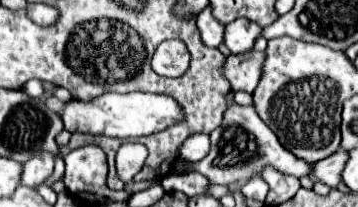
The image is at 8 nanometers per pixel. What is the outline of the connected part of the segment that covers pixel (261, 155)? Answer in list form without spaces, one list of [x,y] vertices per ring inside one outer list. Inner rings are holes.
[[[232,103],[224,113],[222,125],[210,133],[210,139],[212,139],[210,153],[204,159],[191,163],[190,168],[208,177],[212,183],[218,183],[218,185],[244,183],[252,179],[262,165],[274,165],[274,169],[282,173],[290,173],[294,177],[310,175],[310,165],[294,157],[288,149],[280,145],[274,131],[258,117],[252,105]]]

